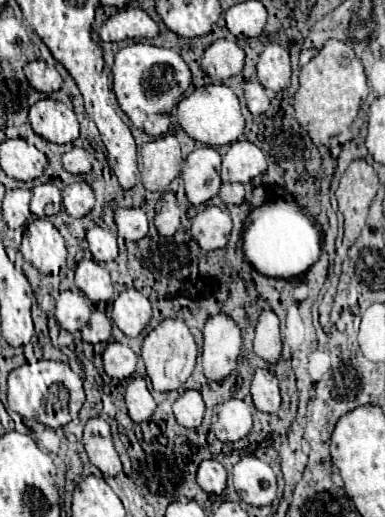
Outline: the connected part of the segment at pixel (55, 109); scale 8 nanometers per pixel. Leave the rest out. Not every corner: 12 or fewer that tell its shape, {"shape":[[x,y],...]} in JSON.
{"shape":[[58,100],[30,108],[32,130],[48,142],[78,138],[76,114]]}

